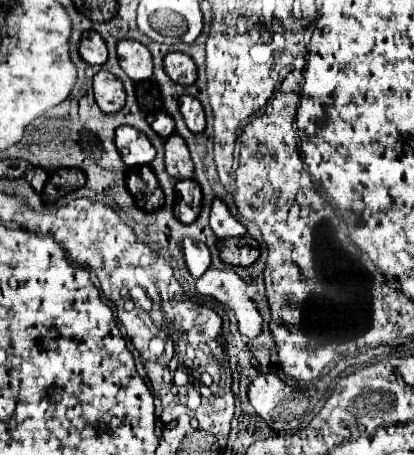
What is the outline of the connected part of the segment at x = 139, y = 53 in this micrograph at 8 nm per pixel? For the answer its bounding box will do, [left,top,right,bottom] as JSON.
[117,40,153,80]

